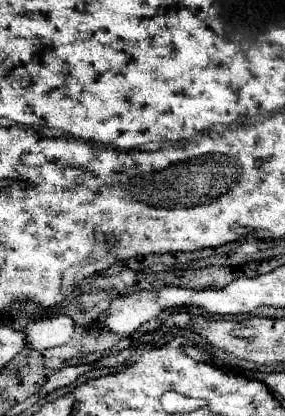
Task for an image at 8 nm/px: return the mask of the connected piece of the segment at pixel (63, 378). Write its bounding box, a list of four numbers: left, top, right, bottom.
[39,362,101,398]

